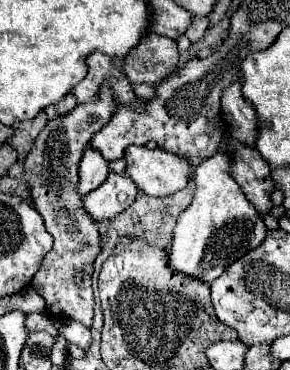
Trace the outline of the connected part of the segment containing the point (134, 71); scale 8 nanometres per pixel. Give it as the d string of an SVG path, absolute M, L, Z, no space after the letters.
M149 33L125 59L123 71L133 85L157 85L179 71L177 43L169 37Z

